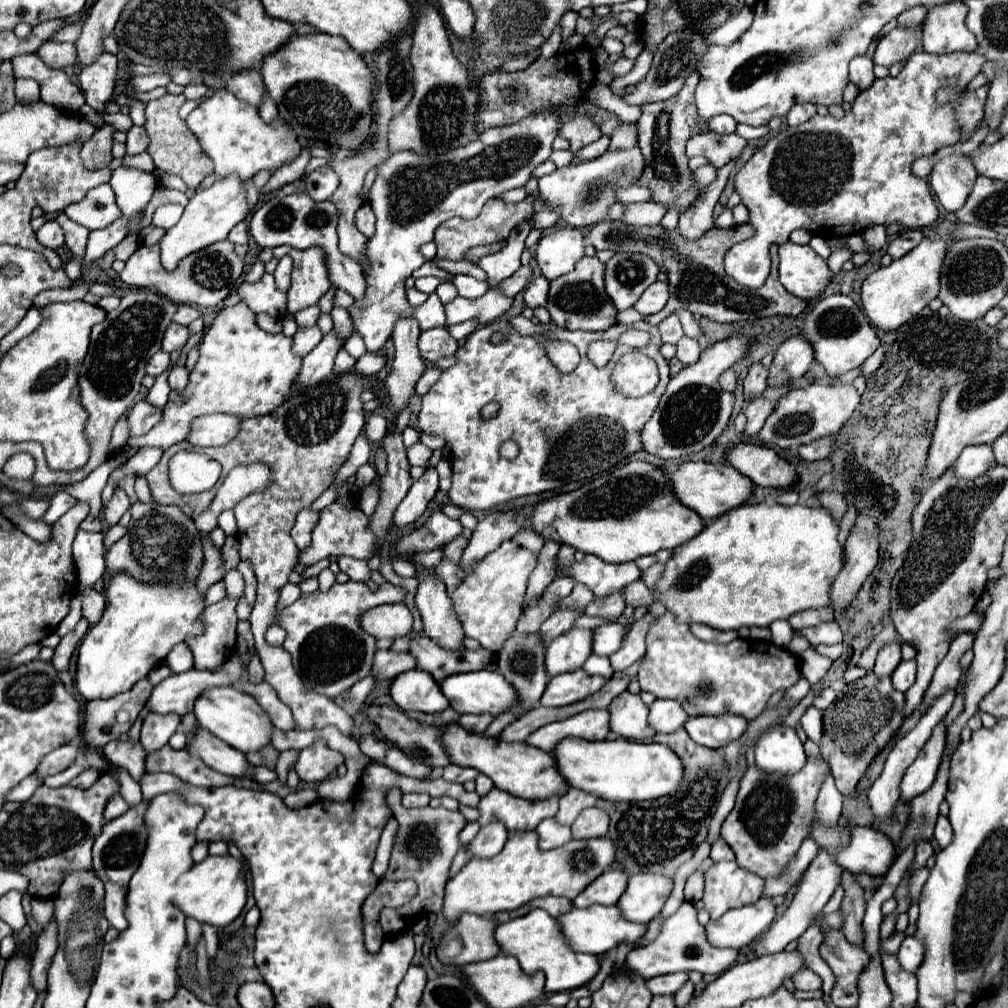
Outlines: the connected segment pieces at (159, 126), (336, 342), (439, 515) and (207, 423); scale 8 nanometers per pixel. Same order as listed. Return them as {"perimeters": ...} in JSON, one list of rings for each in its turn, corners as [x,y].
{"perimeters":[[[[165,95],[161,99],[153,99],[147,103],[147,135],[151,139],[149,155],[153,157],[157,169],[165,173],[181,175],[187,183],[189,191],[195,191],[201,181],[213,173],[213,161],[205,155],[203,147],[197,143],[197,137],[189,131],[185,119],[179,117],[179,107],[185,103],[185,95]]],[[[335,331],[327,333],[321,339],[321,343],[307,357],[303,357],[301,371],[295,379],[295,389],[305,389],[323,383],[333,371],[333,359],[339,347],[341,347],[341,339],[335,335]]],[[[435,511],[425,525],[413,529],[407,535],[401,535],[395,541],[395,555],[411,555],[417,551],[431,551],[435,547],[443,547],[461,533],[461,523],[449,519],[443,511]]],[[[231,413],[205,415],[193,421],[189,443],[195,447],[223,447],[239,433],[241,417]]]]}

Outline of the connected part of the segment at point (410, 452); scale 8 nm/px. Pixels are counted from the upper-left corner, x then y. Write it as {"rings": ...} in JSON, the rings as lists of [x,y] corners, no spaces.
{"rings":[[[415,443],[407,449],[407,459],[411,465],[419,465],[419,467],[427,467],[431,457],[431,449],[425,447],[423,443]]]}

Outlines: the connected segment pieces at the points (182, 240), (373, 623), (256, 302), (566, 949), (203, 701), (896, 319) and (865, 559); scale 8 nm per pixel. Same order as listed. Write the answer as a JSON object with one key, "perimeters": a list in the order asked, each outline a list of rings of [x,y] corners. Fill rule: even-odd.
{"perimeters":[[[[227,175],[227,177],[217,179],[211,187],[207,187],[205,191],[197,191],[191,197],[179,223],[163,235],[163,239],[161,239],[161,265],[167,271],[173,271],[185,255],[199,251],[201,247],[207,247],[209,243],[215,243],[219,239],[227,239],[229,231],[239,221],[243,221],[247,215],[249,215],[249,205],[247,205],[247,193],[245,193],[243,181],[237,175]]],[[[389,603],[363,611],[359,617],[359,625],[375,639],[383,639],[383,637],[395,639],[411,631],[413,615],[405,607],[405,603]]],[[[265,273],[257,283],[241,283],[237,287],[237,293],[253,313],[269,313],[277,319],[283,319],[287,315],[287,293],[277,289],[275,279],[269,273]]],[[[533,909],[529,915],[525,917],[517,917],[509,923],[503,923],[495,929],[495,939],[501,945],[501,951],[507,955],[513,955],[519,959],[523,971],[527,973],[535,973],[535,971],[543,971],[545,973],[545,991],[551,993],[559,993],[559,991],[571,991],[577,987],[587,985],[599,971],[599,957],[597,955],[589,955],[589,953],[577,953],[573,951],[567,941],[565,935],[557,923],[555,917],[551,917],[549,913],[545,913],[543,909]]],[[[213,687],[197,699],[193,711],[203,729],[211,731],[215,737],[235,747],[237,751],[251,753],[271,743],[271,733],[273,733],[271,717],[263,711],[263,707],[251,695],[243,691],[237,691],[233,687]]],[[[939,235],[931,239],[923,239],[923,243],[919,243],[905,257],[893,261],[889,267],[877,269],[863,281],[861,303],[863,303],[865,315],[873,325],[877,325],[883,331],[895,331],[909,319],[917,317],[921,309],[925,309],[937,297],[941,255],[945,253],[945,247],[949,245],[949,241],[953,239],[939,237]]],[[[859,515],[851,535],[845,543],[845,563],[831,585],[831,609],[833,613],[845,611],[855,599],[867,575],[877,565],[877,525],[867,515]]]]}

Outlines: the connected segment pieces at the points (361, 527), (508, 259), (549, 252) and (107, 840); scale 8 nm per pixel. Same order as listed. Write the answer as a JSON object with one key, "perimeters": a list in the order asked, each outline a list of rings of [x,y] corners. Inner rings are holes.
{"perimeters":[[[[333,503],[321,511],[321,519],[313,531],[313,541],[305,551],[299,551],[295,565],[315,565],[325,557],[355,557],[355,559],[371,559],[375,555],[375,539],[369,533],[369,517],[361,509],[349,509],[345,505]]],[[[523,221],[509,233],[503,251],[479,259],[477,265],[487,273],[489,288],[494,288],[501,281],[505,281],[521,267],[521,253],[525,249],[525,237],[529,235],[529,231],[531,231],[531,221]]],[[[555,227],[555,229],[551,229],[545,237],[541,237],[537,251],[535,251],[537,265],[543,273],[543,277],[549,279],[549,281],[573,271],[575,263],[581,257],[583,257],[583,233],[581,233],[581,229],[575,229],[575,227]]],[[[141,801],[127,809],[121,817],[113,821],[105,821],[101,827],[101,833],[93,845],[93,869],[97,877],[105,885],[105,917],[109,917],[111,927],[117,931],[123,931],[127,927],[127,919],[123,915],[125,907],[125,891],[129,885],[129,879],[137,871],[145,845],[147,845],[147,827],[145,827],[145,811],[149,809],[149,801]]]]}

